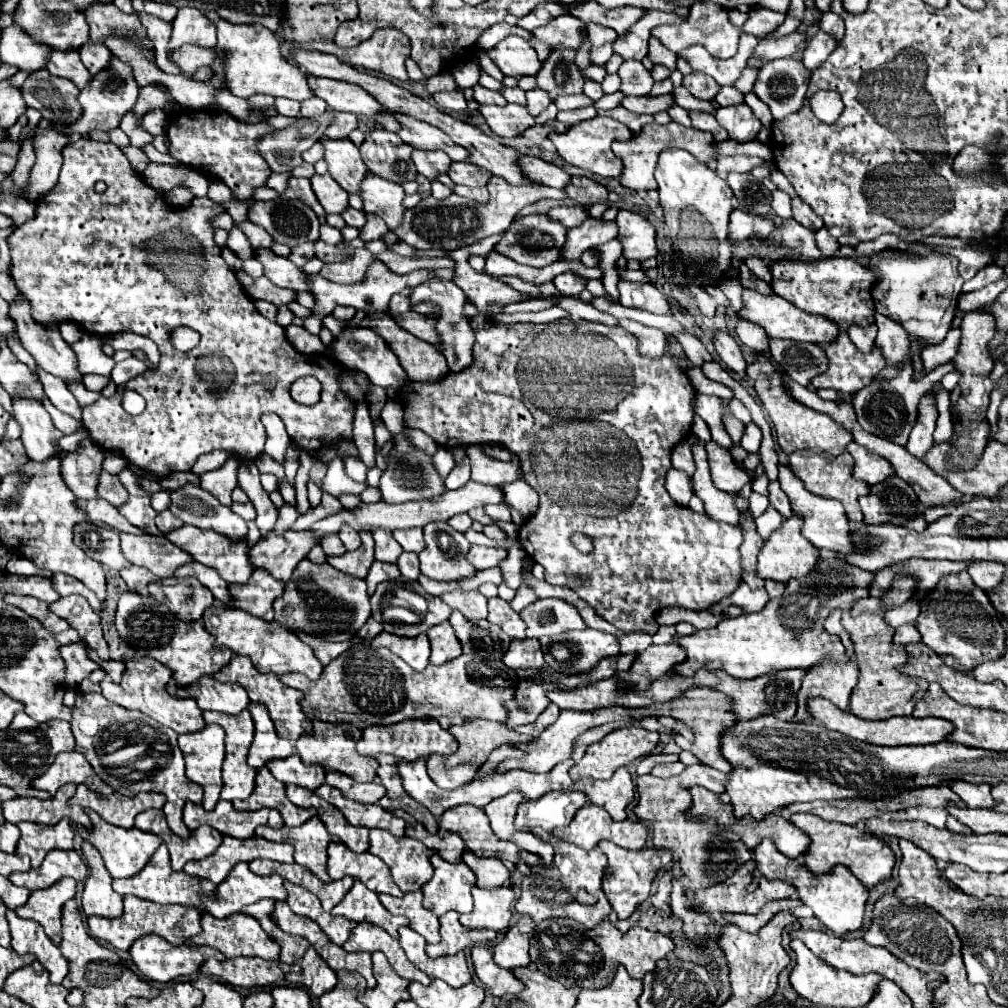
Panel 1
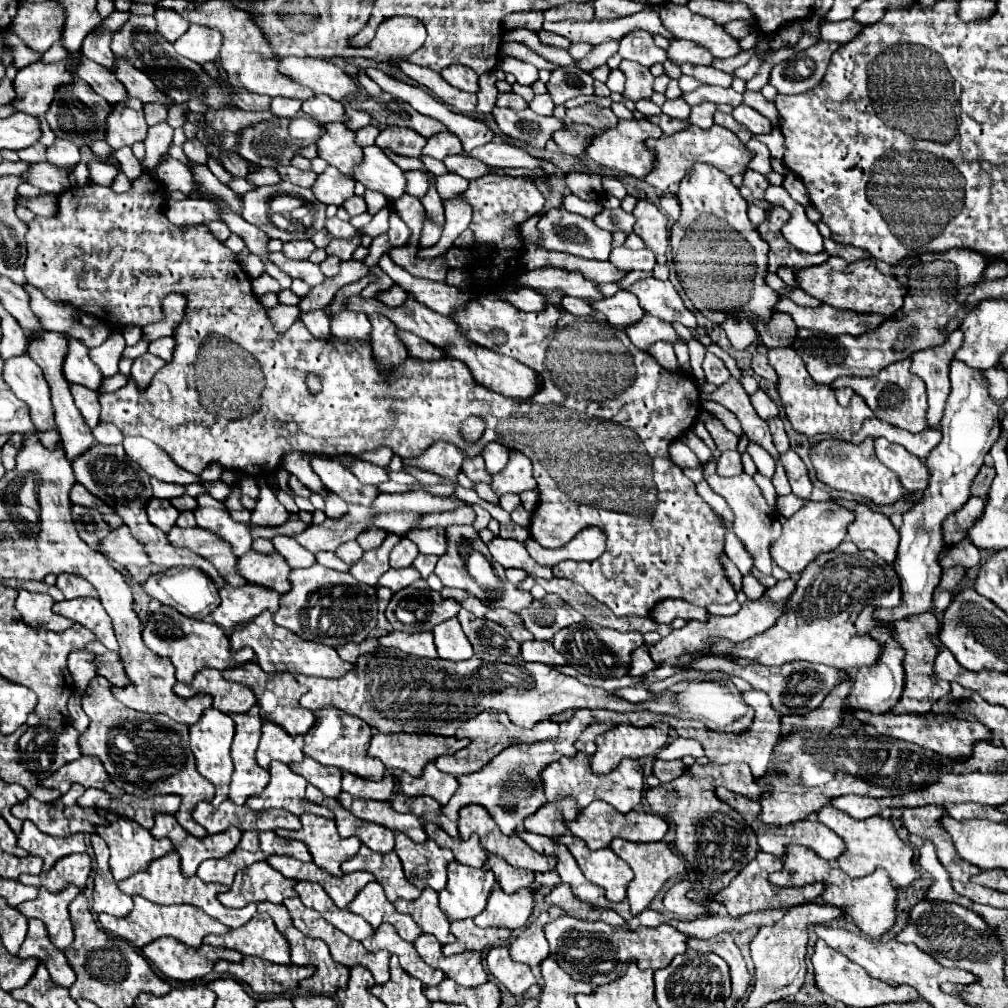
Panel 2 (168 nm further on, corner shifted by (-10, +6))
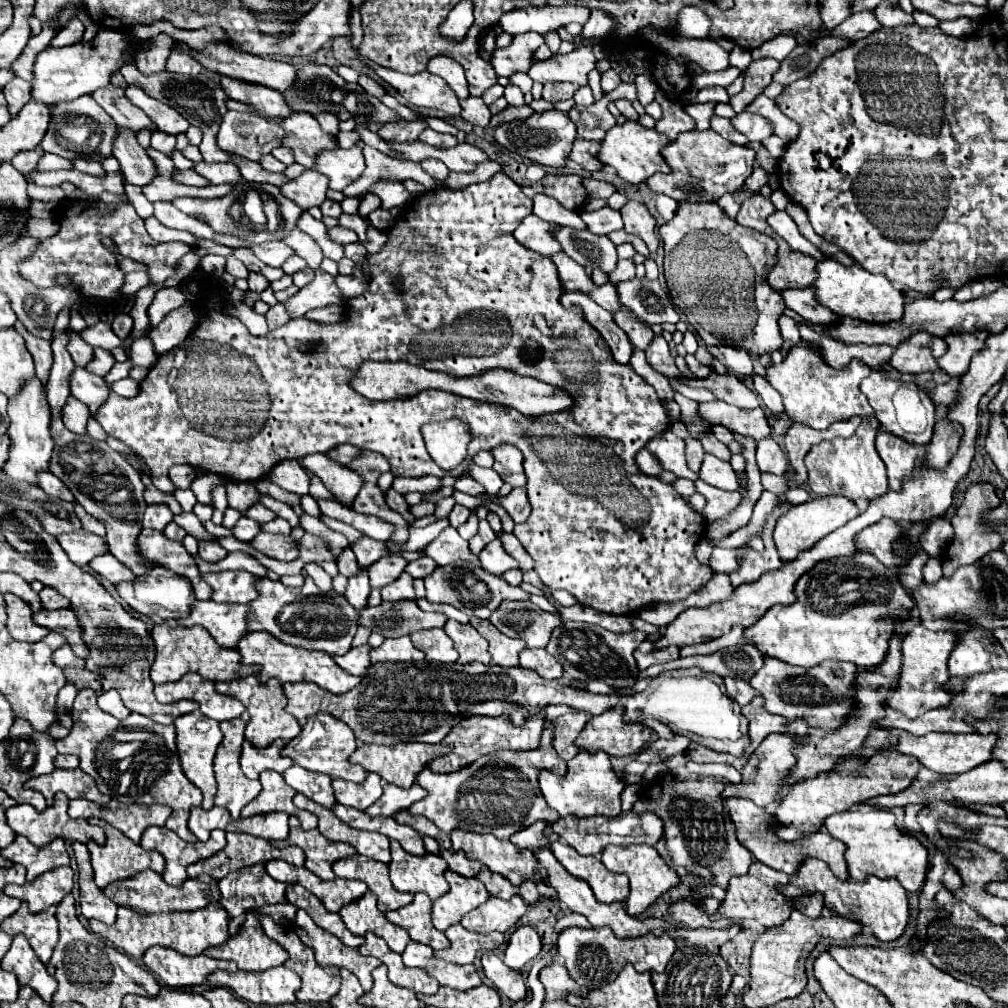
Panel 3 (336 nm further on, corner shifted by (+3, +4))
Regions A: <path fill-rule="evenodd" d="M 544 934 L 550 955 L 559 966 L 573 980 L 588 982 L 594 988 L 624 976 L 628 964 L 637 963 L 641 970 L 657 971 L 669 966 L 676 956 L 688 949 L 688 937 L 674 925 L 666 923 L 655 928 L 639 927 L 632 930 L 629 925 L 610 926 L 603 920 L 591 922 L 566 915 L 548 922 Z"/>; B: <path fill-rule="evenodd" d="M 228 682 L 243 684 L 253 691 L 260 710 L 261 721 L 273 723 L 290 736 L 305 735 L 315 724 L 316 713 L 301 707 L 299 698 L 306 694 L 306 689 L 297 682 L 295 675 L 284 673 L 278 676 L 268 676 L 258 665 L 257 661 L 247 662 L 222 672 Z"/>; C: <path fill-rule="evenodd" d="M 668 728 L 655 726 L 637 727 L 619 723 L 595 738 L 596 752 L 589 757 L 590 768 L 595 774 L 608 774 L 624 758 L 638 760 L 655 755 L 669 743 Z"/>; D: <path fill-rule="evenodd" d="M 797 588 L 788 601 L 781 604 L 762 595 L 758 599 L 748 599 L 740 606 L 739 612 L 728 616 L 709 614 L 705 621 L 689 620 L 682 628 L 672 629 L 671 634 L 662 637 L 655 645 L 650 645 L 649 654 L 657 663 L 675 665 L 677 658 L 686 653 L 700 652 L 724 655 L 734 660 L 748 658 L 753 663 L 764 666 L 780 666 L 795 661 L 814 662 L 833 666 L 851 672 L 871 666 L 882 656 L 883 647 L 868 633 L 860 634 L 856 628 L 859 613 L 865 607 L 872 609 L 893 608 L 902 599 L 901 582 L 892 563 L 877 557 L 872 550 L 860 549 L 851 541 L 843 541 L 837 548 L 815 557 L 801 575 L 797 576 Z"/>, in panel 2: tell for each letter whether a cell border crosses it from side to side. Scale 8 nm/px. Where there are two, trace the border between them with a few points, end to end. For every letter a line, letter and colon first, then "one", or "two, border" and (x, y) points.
A: one
B: one
C: one
D: two, border (787, 602), (782, 614), (762, 632), (737, 643), (719, 638), (710, 647), (709, 652)

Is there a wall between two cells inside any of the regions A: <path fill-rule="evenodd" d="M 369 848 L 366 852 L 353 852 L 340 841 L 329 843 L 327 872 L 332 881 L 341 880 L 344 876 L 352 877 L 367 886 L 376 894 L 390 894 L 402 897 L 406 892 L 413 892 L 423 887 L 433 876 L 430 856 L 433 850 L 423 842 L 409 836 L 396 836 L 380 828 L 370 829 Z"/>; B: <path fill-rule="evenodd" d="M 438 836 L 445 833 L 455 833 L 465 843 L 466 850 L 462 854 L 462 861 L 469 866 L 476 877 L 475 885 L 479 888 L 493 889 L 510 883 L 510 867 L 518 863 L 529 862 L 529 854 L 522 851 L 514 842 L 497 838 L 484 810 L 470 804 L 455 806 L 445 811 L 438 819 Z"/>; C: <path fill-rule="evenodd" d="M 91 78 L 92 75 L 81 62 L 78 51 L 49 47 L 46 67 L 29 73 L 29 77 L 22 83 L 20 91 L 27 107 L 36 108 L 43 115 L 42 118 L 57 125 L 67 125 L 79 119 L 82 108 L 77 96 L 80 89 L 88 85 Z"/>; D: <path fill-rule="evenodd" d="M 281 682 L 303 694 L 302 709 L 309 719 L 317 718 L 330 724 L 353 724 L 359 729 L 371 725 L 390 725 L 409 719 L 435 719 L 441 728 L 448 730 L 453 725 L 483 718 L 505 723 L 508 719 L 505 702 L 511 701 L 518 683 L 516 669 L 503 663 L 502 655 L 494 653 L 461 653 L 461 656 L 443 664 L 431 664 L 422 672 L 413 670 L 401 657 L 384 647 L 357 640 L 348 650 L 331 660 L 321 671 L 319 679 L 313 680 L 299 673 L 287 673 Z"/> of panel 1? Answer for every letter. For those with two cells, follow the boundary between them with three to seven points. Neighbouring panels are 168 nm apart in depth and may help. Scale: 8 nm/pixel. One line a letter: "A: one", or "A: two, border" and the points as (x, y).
A: two, border (368, 852), (376, 855), (388, 867), (394, 883), (403, 893)
B: two, border (466, 850), (470, 849), (476, 855), (498, 857), (510, 866)
C: two, border (46, 67), (50, 73), (66, 77), (80, 88)
D: one

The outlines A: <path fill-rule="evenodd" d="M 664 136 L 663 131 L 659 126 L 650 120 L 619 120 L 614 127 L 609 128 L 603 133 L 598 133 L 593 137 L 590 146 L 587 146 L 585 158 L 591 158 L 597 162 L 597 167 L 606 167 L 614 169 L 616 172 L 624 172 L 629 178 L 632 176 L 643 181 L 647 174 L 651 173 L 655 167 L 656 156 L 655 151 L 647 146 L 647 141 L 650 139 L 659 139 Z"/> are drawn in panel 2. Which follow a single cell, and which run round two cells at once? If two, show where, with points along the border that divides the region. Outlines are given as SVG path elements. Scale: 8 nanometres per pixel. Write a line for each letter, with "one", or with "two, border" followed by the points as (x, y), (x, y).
A: one

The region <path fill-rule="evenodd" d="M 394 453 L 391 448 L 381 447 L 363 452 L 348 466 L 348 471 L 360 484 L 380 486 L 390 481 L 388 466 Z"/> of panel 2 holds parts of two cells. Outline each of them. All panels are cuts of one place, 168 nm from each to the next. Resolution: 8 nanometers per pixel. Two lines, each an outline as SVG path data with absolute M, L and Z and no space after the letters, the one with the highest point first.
M381 447L368 452L363 452L360 456L358 456L358 459L367 461L367 463L375 464L380 468L388 469L393 456L394 453L391 448Z
M356 458L348 466L348 471L359 480L360 484L380 486L380 484L390 481L388 469L380 468L379 466L367 461Z

